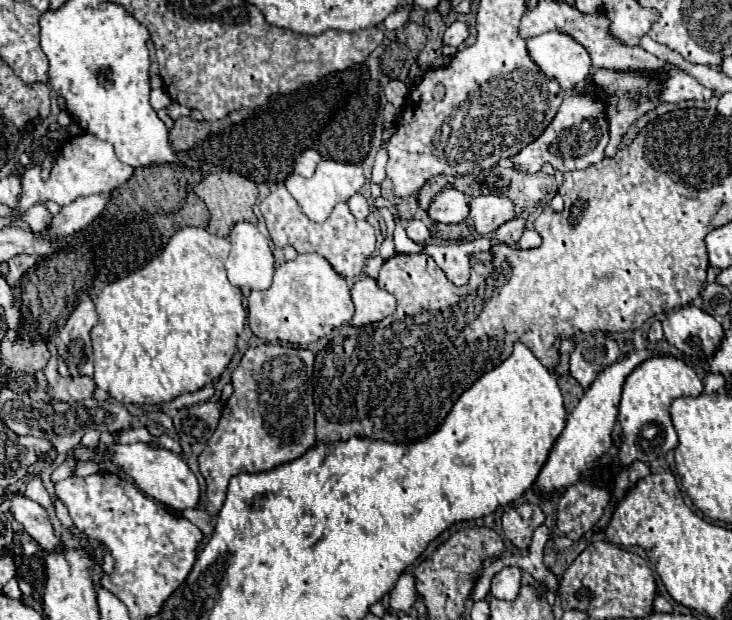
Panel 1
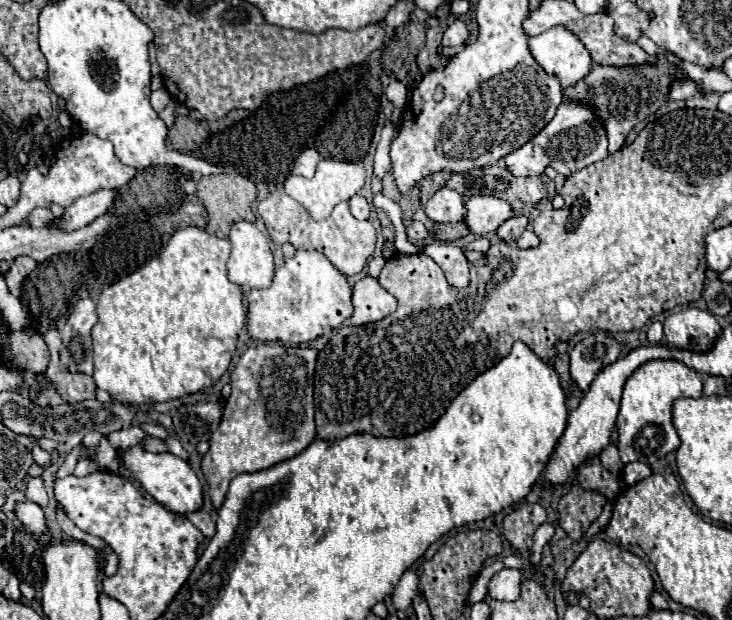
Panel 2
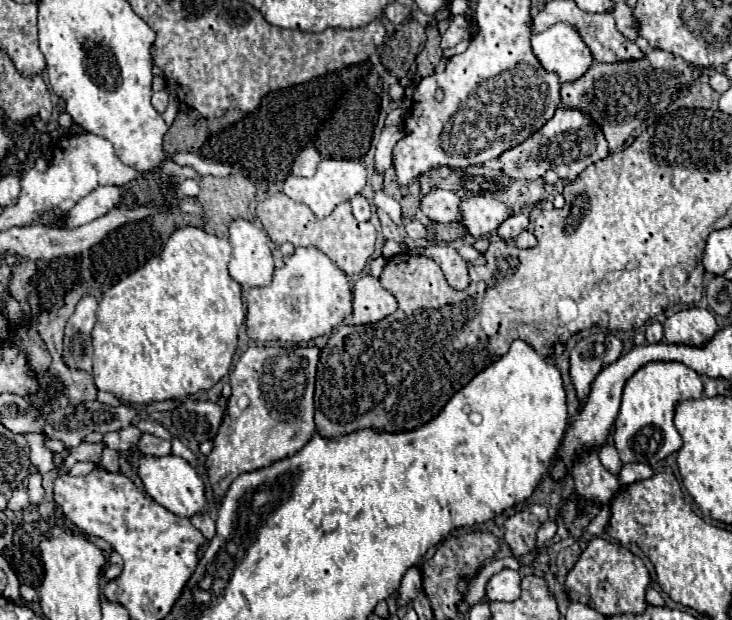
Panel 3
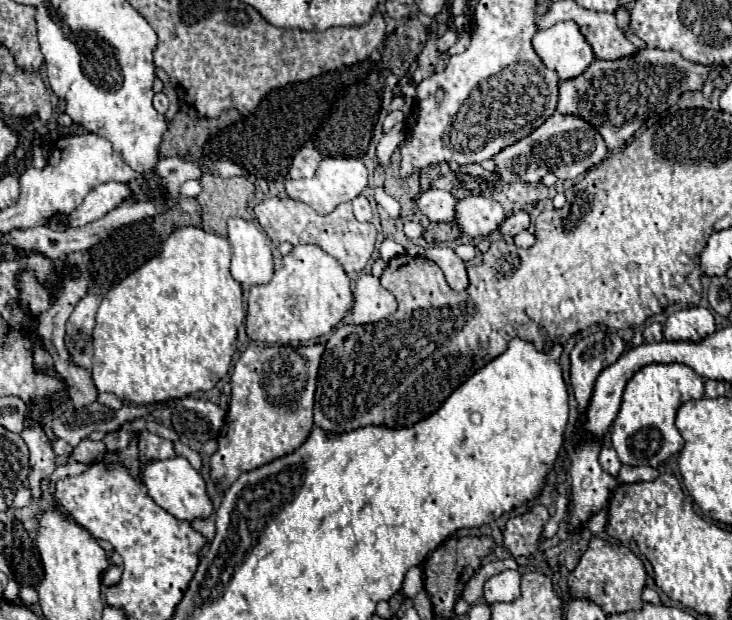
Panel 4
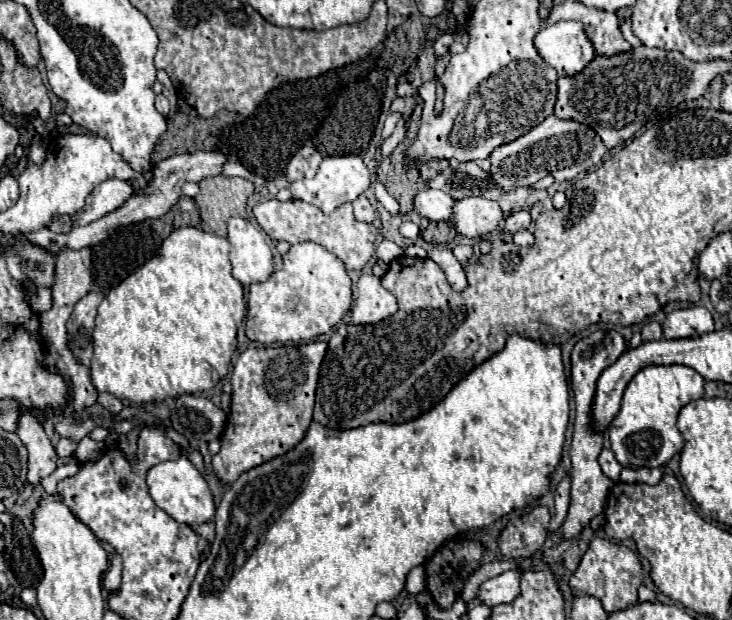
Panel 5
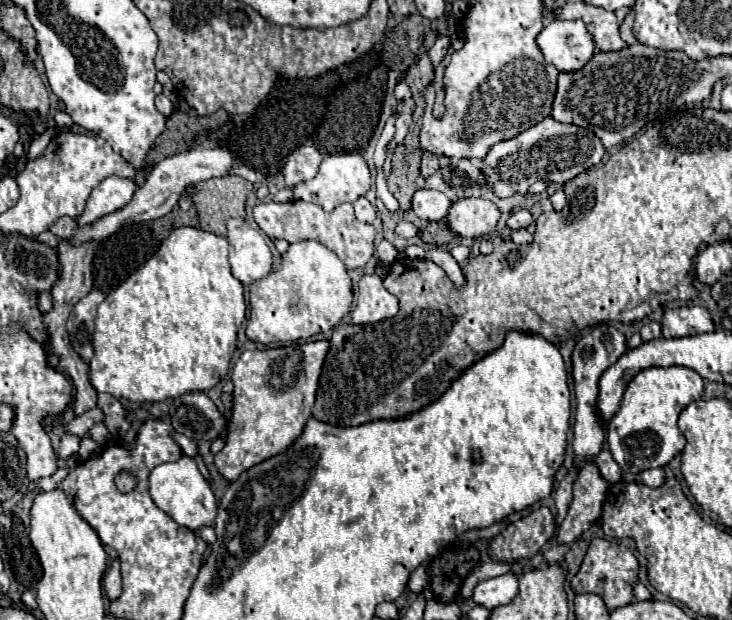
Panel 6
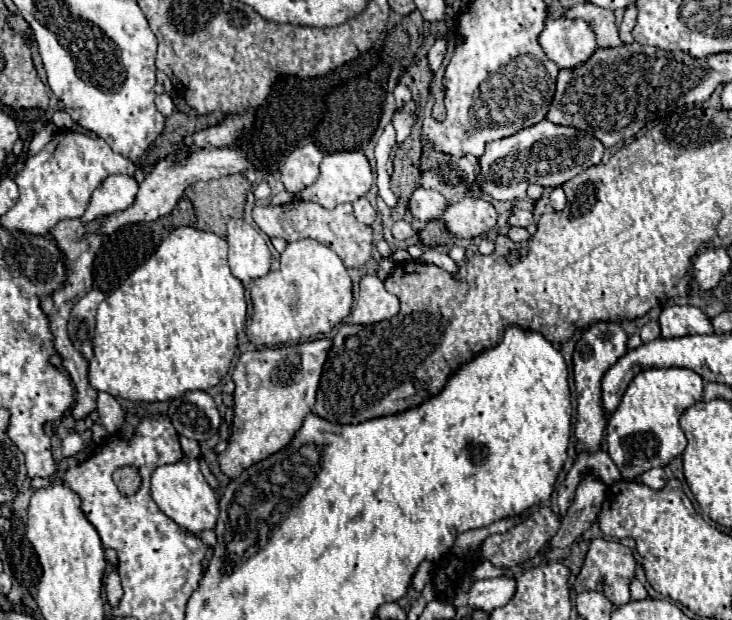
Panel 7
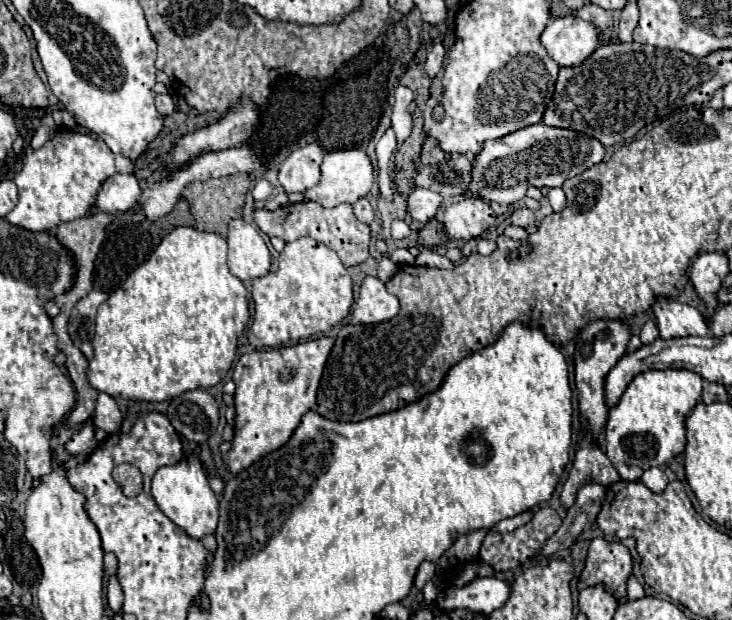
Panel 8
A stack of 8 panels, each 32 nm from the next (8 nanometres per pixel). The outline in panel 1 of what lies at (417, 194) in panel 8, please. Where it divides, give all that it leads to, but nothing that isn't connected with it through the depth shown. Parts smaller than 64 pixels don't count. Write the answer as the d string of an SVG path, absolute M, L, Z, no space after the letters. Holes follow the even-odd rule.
M454 188L442 190L428 208L428 216L432 220L444 222L444 224L464 222L464 220L468 220L468 214L470 214L468 196Z

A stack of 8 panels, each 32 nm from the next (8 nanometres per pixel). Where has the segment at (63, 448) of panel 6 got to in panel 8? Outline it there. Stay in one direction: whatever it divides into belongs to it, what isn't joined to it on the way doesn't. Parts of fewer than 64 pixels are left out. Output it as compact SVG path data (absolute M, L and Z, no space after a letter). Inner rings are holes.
M84 426L82 430L78 430L64 446L64 450L72 456L76 454L90 454L94 448L98 446L96 438L94 438L94 428L92 426Z

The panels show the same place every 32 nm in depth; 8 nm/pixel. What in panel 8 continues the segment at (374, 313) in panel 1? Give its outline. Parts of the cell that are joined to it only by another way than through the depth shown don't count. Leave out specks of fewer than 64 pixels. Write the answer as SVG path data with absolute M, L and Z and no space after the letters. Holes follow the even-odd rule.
M366 276L360 288L360 296L350 312L352 324L378 324L398 314L400 304L394 294L384 288L384 282L376 276Z

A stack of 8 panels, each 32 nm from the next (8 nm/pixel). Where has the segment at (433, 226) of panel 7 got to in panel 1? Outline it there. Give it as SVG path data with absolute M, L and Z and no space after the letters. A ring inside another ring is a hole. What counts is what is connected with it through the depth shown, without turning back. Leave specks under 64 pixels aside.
M468 221L458 222L458 224L434 224L432 228L432 236L442 240L464 240L473 232L474 228Z

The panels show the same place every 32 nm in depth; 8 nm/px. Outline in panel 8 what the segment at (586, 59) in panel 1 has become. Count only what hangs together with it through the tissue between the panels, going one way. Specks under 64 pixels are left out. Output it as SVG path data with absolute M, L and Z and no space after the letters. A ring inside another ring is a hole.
M564 16L546 24L540 42L558 66L576 66L596 50L598 30L586 20Z

